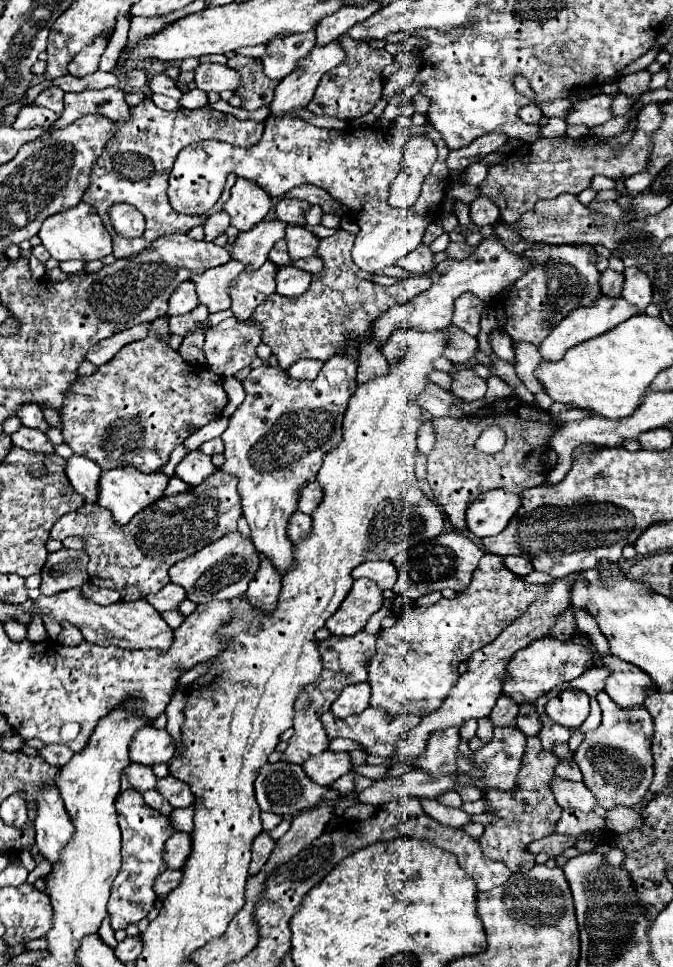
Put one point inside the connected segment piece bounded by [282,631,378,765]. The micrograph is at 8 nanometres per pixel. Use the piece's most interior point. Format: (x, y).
(344, 659)

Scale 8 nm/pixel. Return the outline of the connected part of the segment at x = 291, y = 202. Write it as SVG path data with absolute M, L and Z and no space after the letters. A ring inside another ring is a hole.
M282 199L276 205L276 219L286 223L286 225L298 225L304 227L304 213L310 207L310 203L306 201L296 201L296 199Z

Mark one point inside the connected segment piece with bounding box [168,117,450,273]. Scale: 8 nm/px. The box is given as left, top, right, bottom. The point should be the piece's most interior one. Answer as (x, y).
(356, 165)

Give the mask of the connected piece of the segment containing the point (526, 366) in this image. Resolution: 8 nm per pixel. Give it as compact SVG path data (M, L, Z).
M514 343L514 350L514 367L518 378L530 392L534 393L536 403L542 409L548 409L554 401L544 393L541 383L534 377L534 369L542 361L538 347L532 343Z

